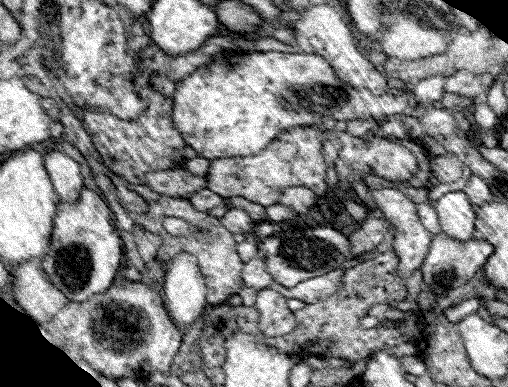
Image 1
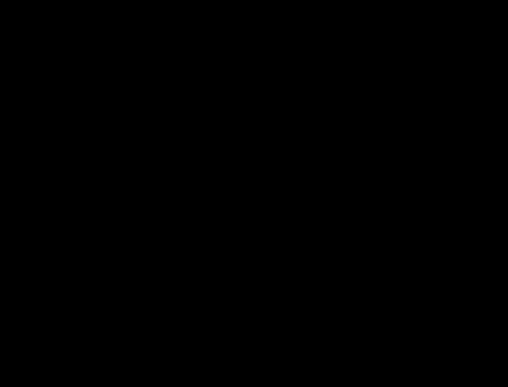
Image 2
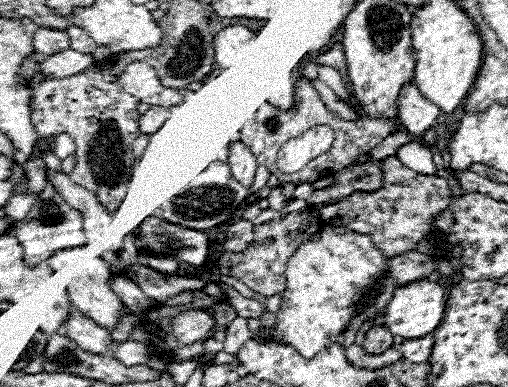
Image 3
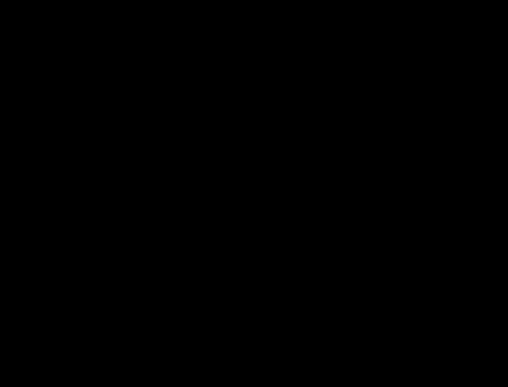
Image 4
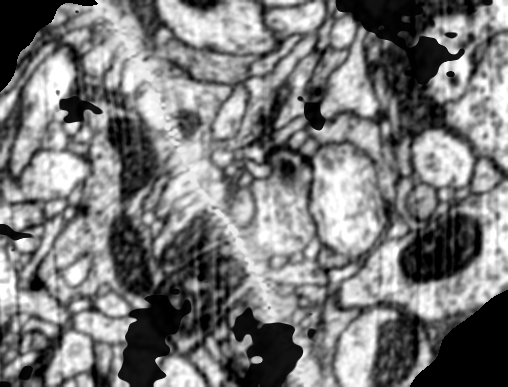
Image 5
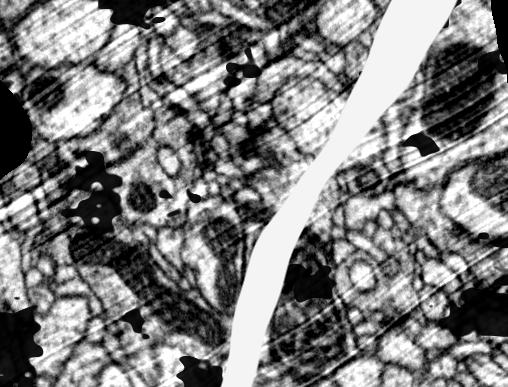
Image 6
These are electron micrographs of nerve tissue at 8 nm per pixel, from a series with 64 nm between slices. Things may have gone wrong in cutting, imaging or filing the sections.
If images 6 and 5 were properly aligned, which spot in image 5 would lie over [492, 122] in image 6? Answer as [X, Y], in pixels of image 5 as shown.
[439, 293]

